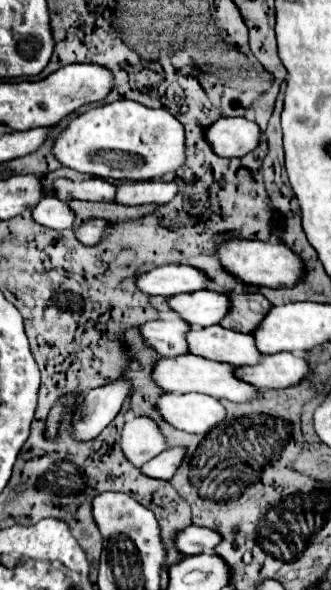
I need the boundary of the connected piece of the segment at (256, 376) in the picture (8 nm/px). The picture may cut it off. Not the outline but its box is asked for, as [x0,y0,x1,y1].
[236,352,310,388]

